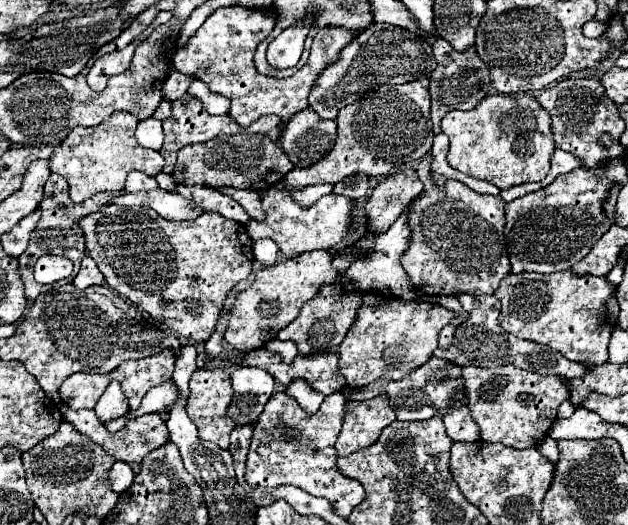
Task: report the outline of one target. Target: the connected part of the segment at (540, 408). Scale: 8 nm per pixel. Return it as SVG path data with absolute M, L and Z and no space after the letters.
M513 365L493 369L463 367L463 379L471 417L481 429L481 439L487 443L499 441L513 449L537 447L537 443L547 437L549 427L557 421L557 407L569 399L565 379L557 375L537 375Z

